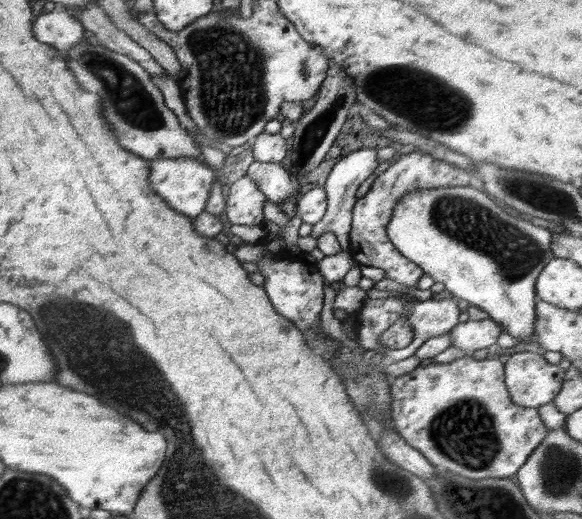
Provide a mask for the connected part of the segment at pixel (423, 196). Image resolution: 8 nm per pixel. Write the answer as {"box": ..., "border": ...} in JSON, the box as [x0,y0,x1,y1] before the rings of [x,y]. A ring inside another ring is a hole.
{"box":[386,187,552,344],"border":[[[436,187],[406,192],[392,210],[392,218],[386,226],[386,233],[394,247],[430,275],[435,282],[445,285],[445,295],[459,297],[464,304],[472,304],[486,311],[504,330],[514,338],[532,337],[520,343],[533,344],[536,333],[536,301],[538,300],[535,283],[540,272],[552,254],[552,232],[533,225],[530,221],[516,219],[492,203],[484,193],[472,187]]]}

